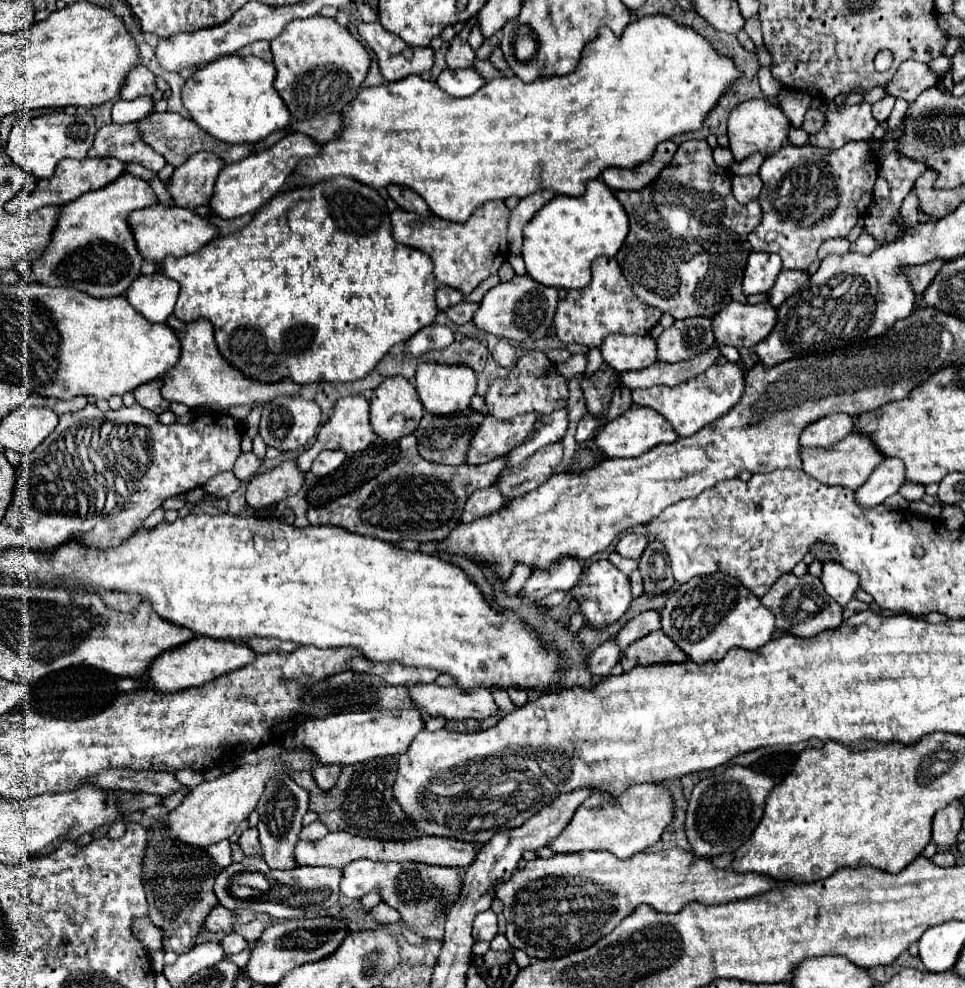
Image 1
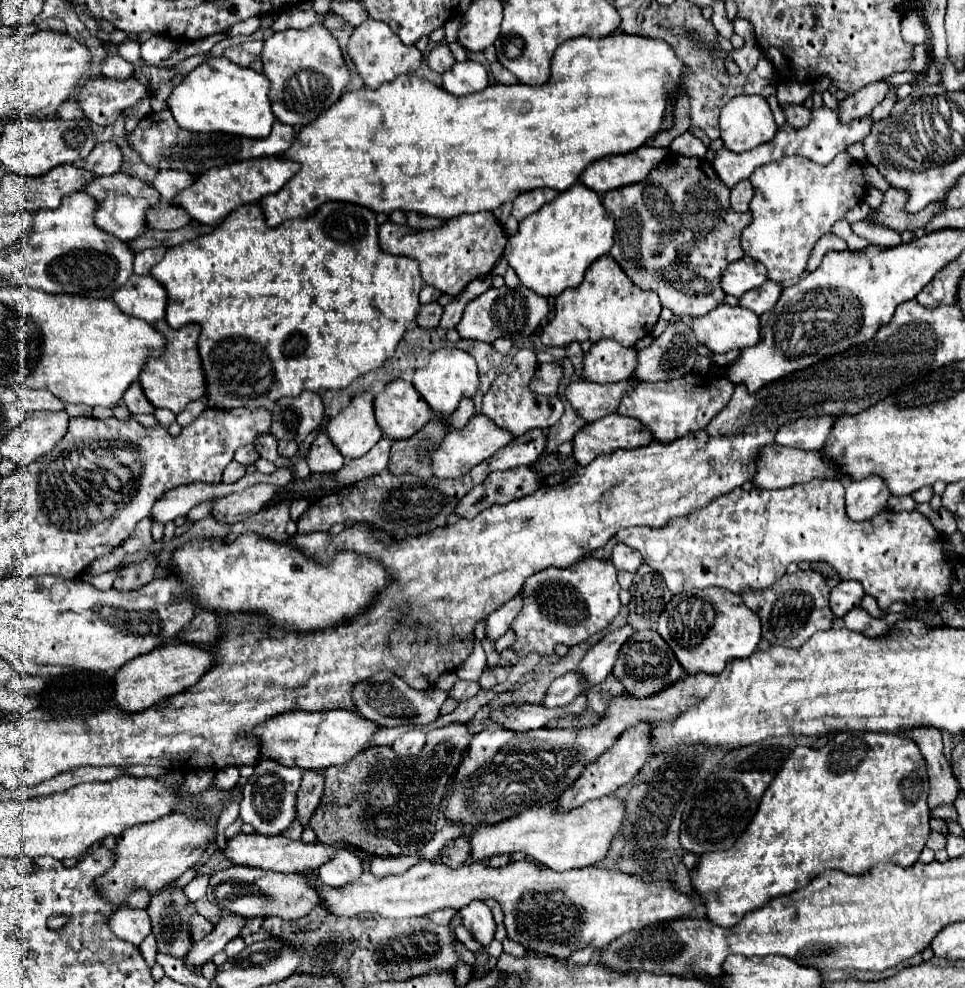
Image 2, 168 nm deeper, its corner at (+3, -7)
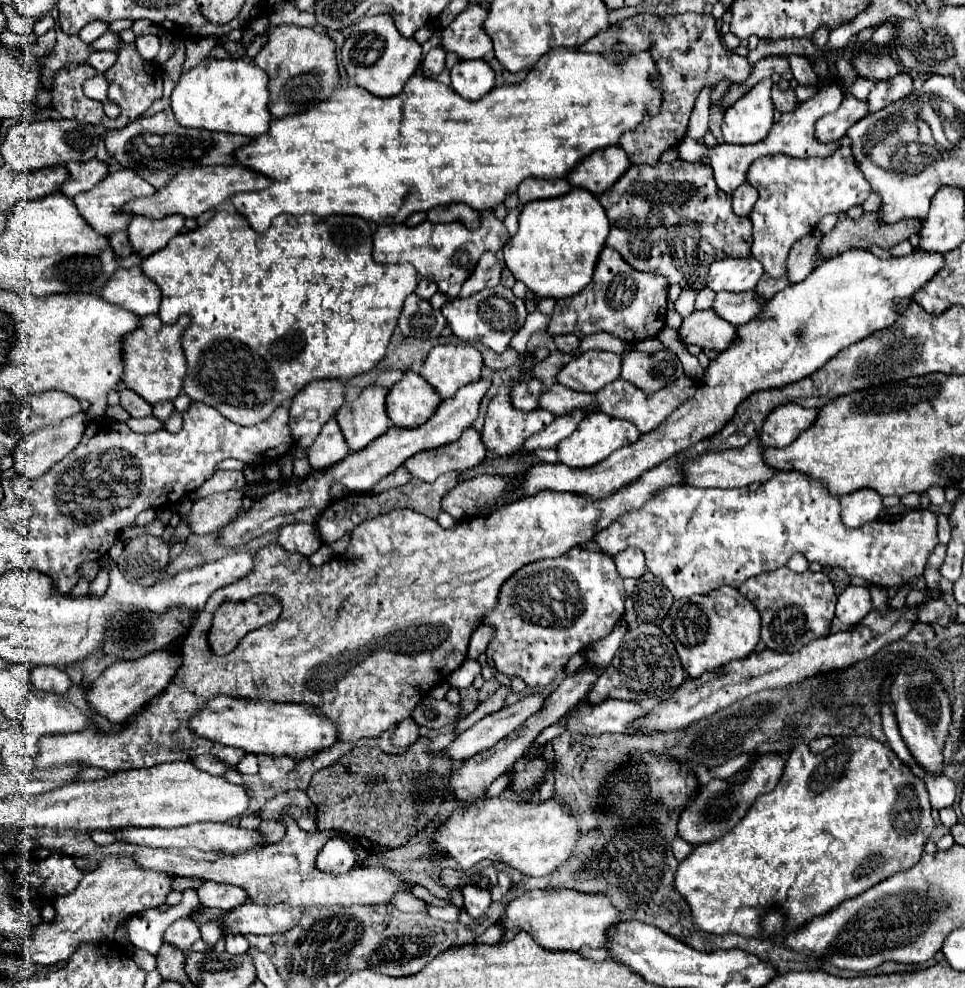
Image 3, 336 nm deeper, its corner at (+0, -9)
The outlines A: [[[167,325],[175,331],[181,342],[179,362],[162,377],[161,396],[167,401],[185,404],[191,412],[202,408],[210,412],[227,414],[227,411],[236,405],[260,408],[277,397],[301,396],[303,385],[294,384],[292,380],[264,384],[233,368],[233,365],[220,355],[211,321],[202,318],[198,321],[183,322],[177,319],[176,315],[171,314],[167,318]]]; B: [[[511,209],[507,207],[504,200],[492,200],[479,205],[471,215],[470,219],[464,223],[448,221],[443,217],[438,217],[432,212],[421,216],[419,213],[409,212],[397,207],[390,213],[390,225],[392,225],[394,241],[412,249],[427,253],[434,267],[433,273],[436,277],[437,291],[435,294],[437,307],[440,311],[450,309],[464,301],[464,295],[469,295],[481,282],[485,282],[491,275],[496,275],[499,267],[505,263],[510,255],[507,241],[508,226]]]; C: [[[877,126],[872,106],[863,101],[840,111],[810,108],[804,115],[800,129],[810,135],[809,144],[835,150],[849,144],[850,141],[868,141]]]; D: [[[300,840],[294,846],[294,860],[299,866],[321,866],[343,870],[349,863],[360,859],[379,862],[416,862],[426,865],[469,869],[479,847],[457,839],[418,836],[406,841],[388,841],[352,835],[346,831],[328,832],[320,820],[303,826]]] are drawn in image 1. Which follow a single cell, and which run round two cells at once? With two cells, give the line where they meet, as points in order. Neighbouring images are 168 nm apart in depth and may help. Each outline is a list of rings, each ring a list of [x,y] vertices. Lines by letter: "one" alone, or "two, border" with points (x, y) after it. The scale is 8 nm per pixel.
A: one
B: two, border (437, 283), (440, 282), (457, 288), (464, 294)
C: two, border (825, 110), (823, 112), (825, 115), (824, 125), (810, 135)
D: two, border (328, 832), (314, 840), (301, 839)

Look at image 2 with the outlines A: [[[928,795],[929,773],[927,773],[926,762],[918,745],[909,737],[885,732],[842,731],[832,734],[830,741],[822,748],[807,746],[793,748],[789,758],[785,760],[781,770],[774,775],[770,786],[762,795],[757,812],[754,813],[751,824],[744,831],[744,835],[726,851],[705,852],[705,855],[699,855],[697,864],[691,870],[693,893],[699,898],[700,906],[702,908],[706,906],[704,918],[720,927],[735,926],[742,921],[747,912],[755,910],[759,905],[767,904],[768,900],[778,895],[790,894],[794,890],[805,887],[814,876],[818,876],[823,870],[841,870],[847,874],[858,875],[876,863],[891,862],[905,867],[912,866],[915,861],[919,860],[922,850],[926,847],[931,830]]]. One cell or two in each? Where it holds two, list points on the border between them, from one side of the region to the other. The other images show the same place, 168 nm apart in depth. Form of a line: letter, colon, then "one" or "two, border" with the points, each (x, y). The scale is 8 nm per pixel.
A: one

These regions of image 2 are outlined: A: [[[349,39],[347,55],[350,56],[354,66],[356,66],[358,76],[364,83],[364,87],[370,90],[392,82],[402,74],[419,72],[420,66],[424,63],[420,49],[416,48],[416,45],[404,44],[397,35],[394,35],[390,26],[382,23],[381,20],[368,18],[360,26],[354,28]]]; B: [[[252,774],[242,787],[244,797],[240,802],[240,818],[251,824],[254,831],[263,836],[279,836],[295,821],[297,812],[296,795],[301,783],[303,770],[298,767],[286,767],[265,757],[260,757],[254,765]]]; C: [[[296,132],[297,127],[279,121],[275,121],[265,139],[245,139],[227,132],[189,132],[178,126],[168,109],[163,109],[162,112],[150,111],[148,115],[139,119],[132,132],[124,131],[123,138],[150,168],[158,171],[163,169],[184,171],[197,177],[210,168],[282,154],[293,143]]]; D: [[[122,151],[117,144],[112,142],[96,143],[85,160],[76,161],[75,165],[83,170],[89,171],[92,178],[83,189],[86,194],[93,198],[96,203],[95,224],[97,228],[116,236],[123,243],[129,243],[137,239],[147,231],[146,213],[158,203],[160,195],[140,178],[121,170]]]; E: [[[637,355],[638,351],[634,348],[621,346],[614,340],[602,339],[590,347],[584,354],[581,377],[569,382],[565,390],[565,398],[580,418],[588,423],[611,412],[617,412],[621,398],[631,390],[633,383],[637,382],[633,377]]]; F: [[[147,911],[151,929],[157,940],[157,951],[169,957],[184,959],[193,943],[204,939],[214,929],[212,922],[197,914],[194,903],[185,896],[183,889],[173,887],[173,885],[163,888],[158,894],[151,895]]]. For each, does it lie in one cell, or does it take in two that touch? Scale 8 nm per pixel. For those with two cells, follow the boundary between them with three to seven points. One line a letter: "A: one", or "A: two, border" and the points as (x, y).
A: one
B: one
C: one
D: two, border (121, 170), (110, 174), (92, 176)
E: two, border (632, 377), (605, 383), (580, 379)
F: two, border (196, 914), (188, 921), (188, 933), (192, 943)

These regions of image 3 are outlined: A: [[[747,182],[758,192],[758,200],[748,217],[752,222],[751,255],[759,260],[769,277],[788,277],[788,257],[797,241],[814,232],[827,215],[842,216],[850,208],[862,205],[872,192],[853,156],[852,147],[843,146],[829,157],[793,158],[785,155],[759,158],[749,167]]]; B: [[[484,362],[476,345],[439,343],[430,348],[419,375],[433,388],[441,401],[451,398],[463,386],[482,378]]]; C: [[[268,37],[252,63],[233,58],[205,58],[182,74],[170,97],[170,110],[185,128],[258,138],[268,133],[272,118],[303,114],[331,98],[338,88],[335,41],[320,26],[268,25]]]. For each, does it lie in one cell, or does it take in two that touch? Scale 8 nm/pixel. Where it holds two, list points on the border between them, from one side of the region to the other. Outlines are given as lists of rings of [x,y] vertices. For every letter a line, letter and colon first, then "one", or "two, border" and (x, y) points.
A: one
B: one
C: two, border (252, 63), (258, 65), (268, 78), (268, 112), (272, 117)

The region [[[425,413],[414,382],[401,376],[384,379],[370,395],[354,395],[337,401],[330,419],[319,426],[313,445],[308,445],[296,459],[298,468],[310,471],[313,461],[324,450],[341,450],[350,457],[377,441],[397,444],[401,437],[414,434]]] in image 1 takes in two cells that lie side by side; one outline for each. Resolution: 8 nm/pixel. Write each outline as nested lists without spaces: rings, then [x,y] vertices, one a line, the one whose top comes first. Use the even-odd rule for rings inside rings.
[[[401,376],[384,379],[369,395],[370,424],[379,441],[397,444],[401,437],[414,434],[425,415],[424,407],[419,400],[414,382]]]
[[[354,395],[344,397],[337,401],[330,419],[319,426],[313,445],[308,445],[305,451],[298,456],[296,463],[301,471],[310,471],[313,461],[324,450],[341,450],[347,457],[358,454],[379,441],[370,424],[370,398],[369,395]]]

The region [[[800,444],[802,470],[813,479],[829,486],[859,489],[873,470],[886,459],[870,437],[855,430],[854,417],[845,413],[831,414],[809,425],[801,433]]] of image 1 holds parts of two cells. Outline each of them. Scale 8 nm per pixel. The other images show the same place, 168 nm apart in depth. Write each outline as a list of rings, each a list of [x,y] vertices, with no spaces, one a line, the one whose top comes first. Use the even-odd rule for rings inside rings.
[[[845,413],[822,417],[821,420],[812,423],[801,433],[801,448],[833,446],[853,433],[853,430],[855,430],[854,417]]]
[[[856,430],[833,446],[802,447],[800,453],[802,470],[807,475],[825,485],[843,486],[854,490],[864,485],[873,470],[886,459],[885,454],[881,453],[870,437]]]

